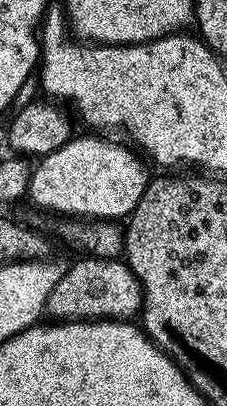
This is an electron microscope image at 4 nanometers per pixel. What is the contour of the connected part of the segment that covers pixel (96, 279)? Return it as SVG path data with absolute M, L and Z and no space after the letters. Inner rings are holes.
M82 256L65 267L56 288L49 293L45 313L64 322L83 320L130 320L142 309L142 285L121 257Z

